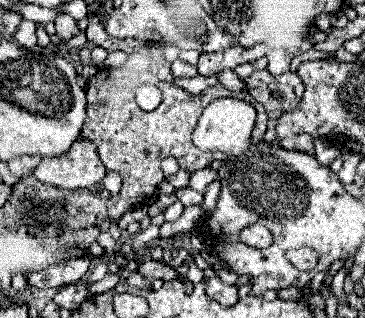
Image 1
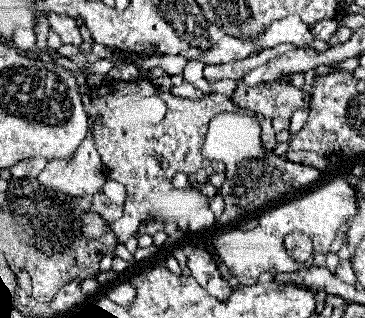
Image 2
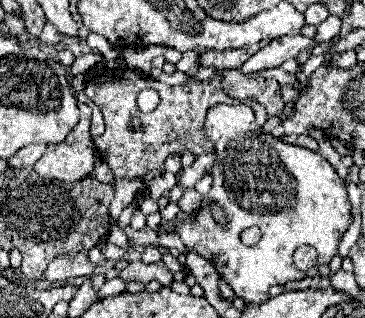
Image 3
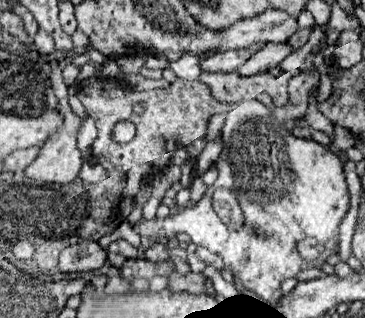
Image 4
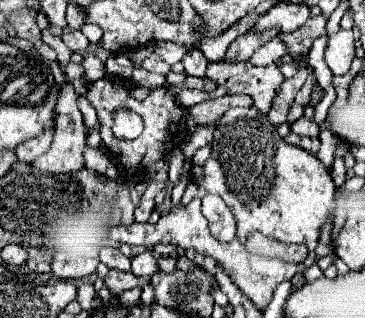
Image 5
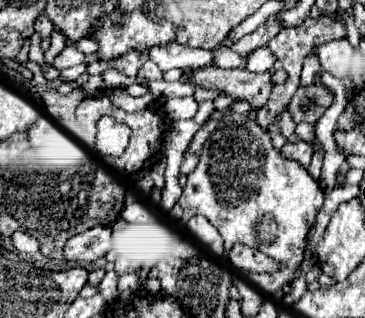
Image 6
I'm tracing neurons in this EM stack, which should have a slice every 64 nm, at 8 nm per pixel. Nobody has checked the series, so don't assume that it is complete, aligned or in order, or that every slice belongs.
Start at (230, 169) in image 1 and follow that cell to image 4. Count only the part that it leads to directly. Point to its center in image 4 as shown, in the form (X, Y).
(290, 189)

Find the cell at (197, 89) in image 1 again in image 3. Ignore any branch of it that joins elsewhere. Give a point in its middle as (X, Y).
(177, 78)

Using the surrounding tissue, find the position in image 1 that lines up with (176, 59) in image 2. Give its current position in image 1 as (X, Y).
(171, 48)

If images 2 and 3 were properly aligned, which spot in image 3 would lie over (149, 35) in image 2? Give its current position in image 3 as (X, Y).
(144, 24)

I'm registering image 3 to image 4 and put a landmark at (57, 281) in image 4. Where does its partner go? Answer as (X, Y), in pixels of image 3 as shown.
(48, 287)

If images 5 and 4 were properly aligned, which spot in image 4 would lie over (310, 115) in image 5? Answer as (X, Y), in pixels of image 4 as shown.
(319, 109)

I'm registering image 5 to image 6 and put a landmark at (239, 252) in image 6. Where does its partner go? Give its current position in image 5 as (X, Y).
(250, 237)

